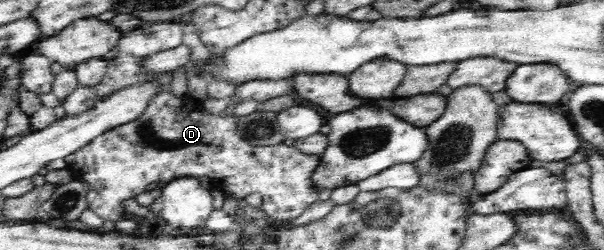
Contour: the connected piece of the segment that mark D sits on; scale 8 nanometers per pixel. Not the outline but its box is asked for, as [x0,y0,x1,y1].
[65,52,319,226]

